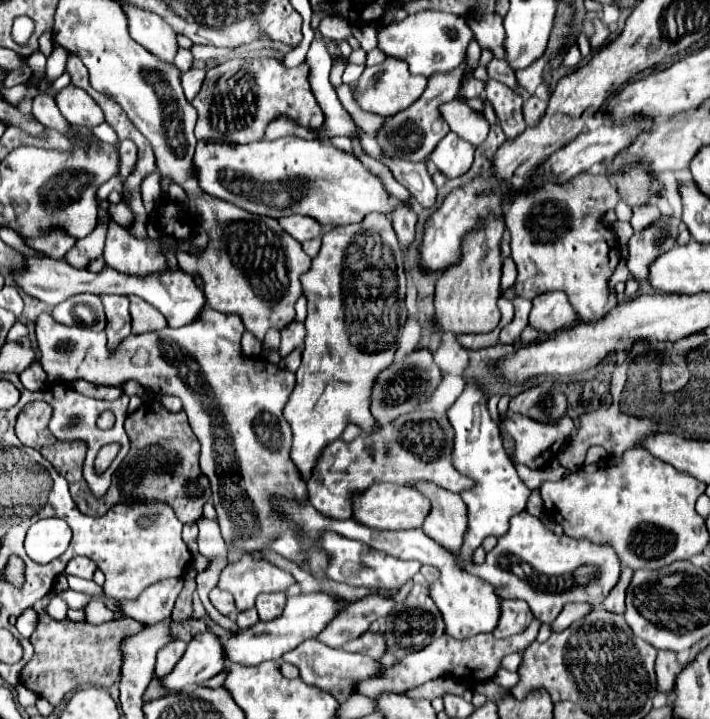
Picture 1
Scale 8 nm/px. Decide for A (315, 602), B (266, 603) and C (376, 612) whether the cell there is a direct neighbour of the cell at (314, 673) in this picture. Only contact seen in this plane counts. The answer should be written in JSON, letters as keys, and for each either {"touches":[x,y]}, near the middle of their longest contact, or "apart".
{"A":{"touches":[296,647]},"B":"apart","C":{"touches":[326,643]}}

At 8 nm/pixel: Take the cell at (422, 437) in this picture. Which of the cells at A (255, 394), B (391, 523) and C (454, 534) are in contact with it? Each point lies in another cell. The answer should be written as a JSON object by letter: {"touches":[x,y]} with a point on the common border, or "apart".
{"A":{"touches":[307,490]},"B":{"touches":[374,483]},"C":{"touches":[438,486]}}

